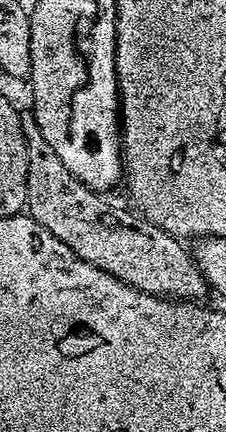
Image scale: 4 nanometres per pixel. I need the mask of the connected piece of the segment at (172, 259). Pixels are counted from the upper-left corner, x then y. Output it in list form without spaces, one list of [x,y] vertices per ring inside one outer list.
[[[31,109],[20,111],[20,124],[26,137],[26,211],[34,221],[38,221],[38,225],[50,229],[50,233],[54,233],[54,237],[58,237],[62,245],[70,245],[70,249],[74,249],[74,253],[78,253],[82,261],[90,261],[90,265],[110,273],[118,281],[142,293],[173,301],[200,301],[204,294],[209,294],[208,282],[202,277],[196,260],[180,244],[183,242],[177,236],[162,231],[158,225],[127,206],[115,207],[101,192],[91,191],[86,184],[78,181],[78,177],[74,177],[74,173],[70,173],[66,165],[62,165],[62,160],[46,142],[46,137],[42,137],[42,129],[38,129]]]

